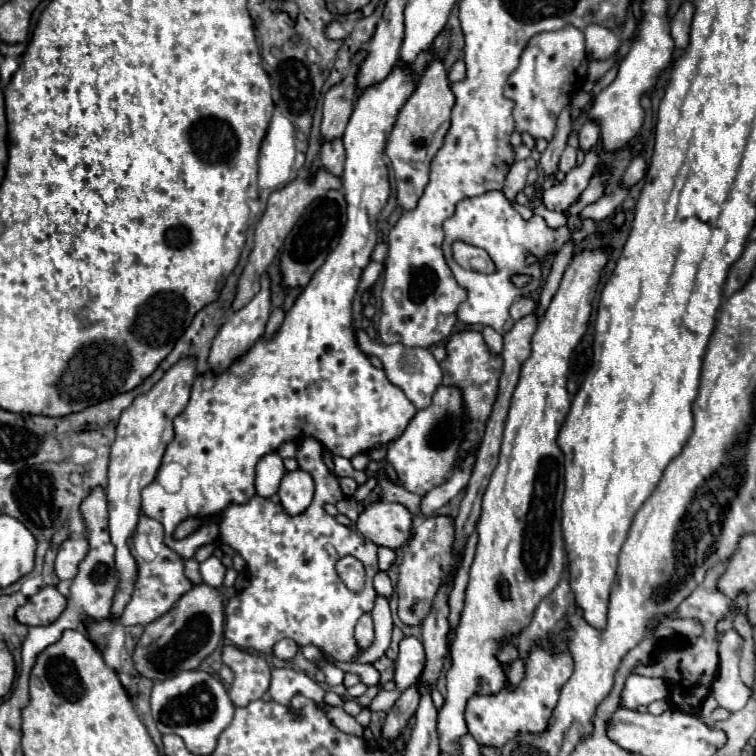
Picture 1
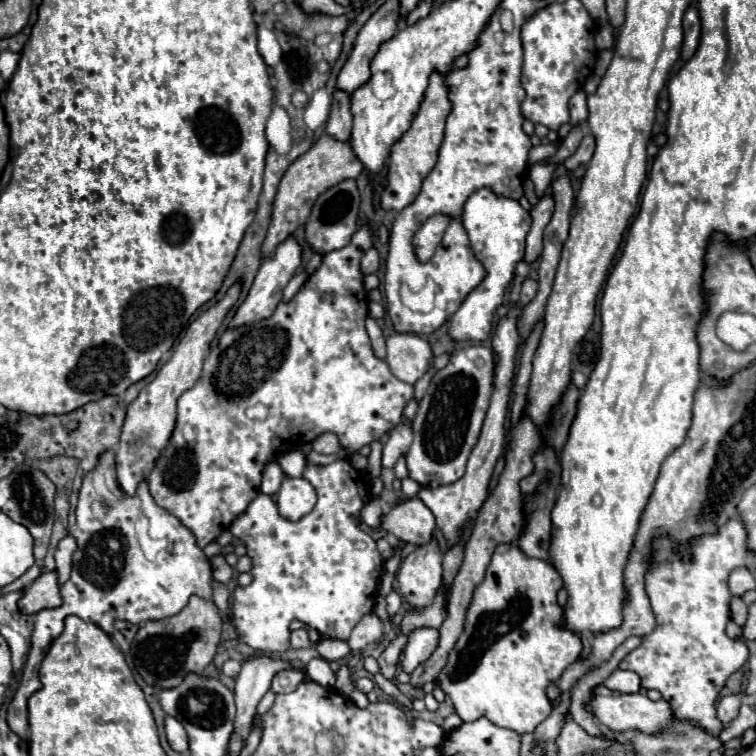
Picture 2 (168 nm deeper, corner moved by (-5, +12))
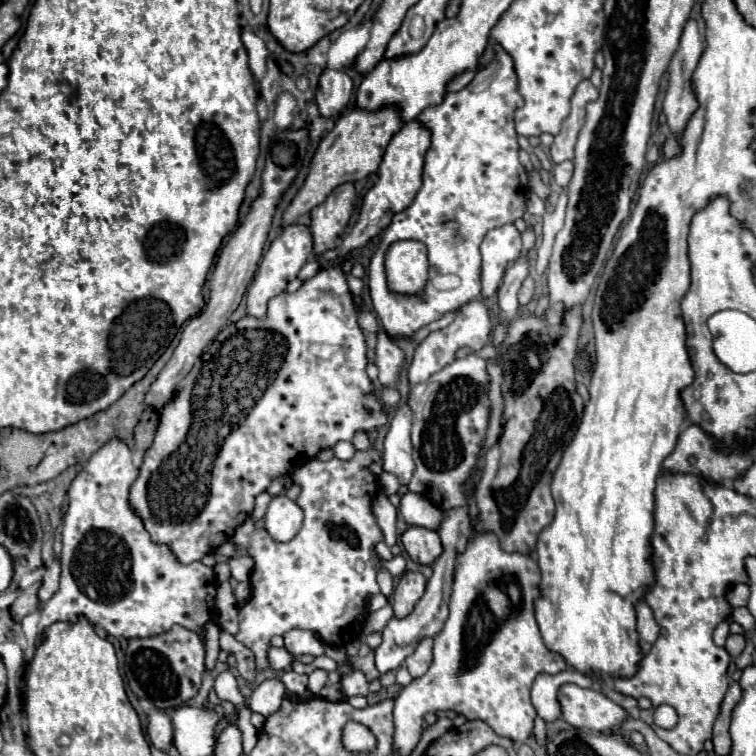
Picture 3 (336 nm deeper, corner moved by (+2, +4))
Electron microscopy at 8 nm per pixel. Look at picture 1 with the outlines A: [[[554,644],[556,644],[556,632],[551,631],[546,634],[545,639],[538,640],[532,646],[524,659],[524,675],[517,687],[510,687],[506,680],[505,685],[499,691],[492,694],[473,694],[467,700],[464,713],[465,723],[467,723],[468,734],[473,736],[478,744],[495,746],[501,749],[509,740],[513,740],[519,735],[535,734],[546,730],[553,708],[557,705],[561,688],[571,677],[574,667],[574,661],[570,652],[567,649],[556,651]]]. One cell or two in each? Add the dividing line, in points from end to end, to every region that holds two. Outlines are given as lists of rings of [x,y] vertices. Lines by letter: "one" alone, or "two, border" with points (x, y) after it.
A: one

